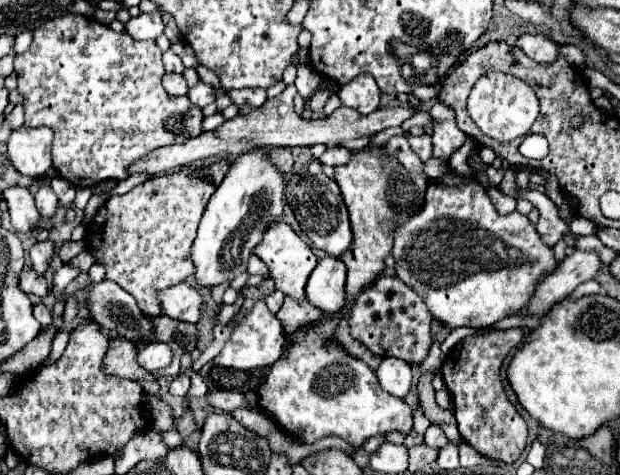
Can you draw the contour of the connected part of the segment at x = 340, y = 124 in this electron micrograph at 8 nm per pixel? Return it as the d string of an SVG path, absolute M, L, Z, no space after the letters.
M295 84L286 86L286 90L276 96L276 98L268 98L264 102L264 106L260 106L258 110L252 110L248 114L238 114L232 120L226 120L222 126L218 126L212 132L202 132L196 138L188 138L188 142L182 144L172 144L168 148L156 148L150 154L142 156L140 160L136 160L134 164L130 164L128 172L130 174L148 174L148 176L162 176L162 174L172 174L180 168L186 168L190 164L194 164L196 160L202 158L210 158L216 154L242 154L248 152L252 148L272 148L272 146L310 146L310 144L336 144L340 140L346 138L362 138L362 136L374 136L378 132L382 132L384 128L390 126L400 126L404 120L408 120L416 110L398 106L398 108L378 108L368 116L362 116L360 112L348 108L348 106L340 106L338 110L332 112L332 116L324 116L324 118L310 118L310 120L302 120L296 112L294 112L294 98L297 94Z

